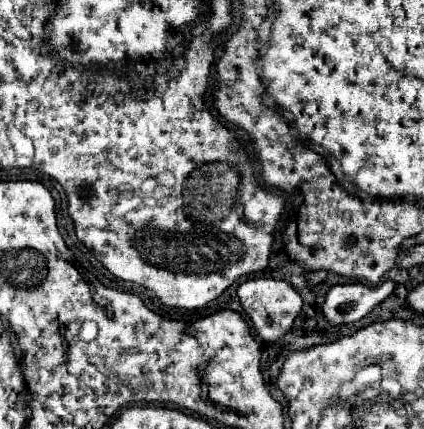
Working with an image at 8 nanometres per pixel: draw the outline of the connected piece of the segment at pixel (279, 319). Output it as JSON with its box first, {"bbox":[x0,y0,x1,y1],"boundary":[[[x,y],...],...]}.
{"bbox":[237,278,303,342],"boundary":[[[255,278],[247,280],[237,288],[241,306],[245,308],[255,332],[265,340],[265,342],[275,342],[283,338],[283,334],[293,326],[293,320],[301,312],[303,298],[299,292],[285,280],[273,280],[273,278]]]}

